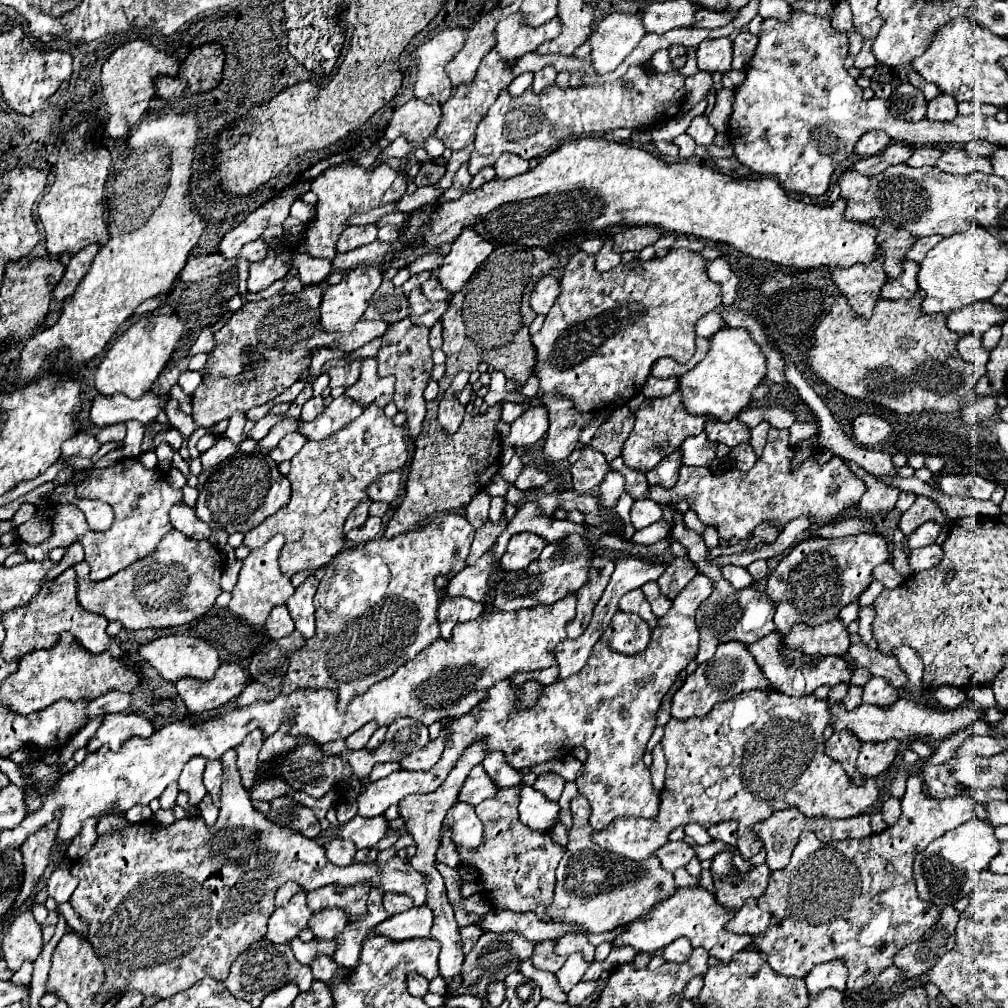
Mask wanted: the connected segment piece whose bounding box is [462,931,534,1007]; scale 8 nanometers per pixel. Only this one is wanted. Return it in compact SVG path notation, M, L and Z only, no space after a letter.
M486 931L486 933L478 939L476 947L466 955L464 965L462 965L462 977L468 979L468 985L470 985L470 987L476 987L478 999L480 999L482 1005L486 1007L486 1005L488 1005L488 997L486 997L488 983L504 981L508 973L518 971L520 963L532 957L532 951L534 951L534 943L528 941L528 939L524 939L520 933L514 933L514 931L506 931L506 933Z

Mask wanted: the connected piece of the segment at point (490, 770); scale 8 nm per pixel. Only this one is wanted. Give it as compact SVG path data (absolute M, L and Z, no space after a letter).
M500 751L488 753L486 759L482 761L482 765L498 787L514 787L514 785L520 785L520 781L522 781L522 771L508 765L508 761L504 759L504 755Z

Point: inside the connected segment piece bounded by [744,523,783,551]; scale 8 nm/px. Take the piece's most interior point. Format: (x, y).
(765, 532)

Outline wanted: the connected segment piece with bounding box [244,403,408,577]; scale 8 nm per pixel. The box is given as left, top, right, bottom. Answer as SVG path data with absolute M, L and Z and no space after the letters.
M374 403L366 405L362 415L356 417L352 423L348 423L344 429L340 429L336 435L330 435L324 441L306 441L306 445L290 459L290 471L286 477L292 485L292 497L288 505L282 511L276 511L276 515L264 519L264 523L254 527L252 531L248 531L244 535L244 545L256 549L262 547L272 535L282 533L286 537L286 545L280 553L280 569L286 577L292 577L296 571L326 567L332 561L332 557L344 549L342 525L348 513L360 501L368 499L368 485L374 483L380 475L400 471L406 465L406 457L408 449L406 449L404 427L396 427L392 419L386 417L384 411Z

